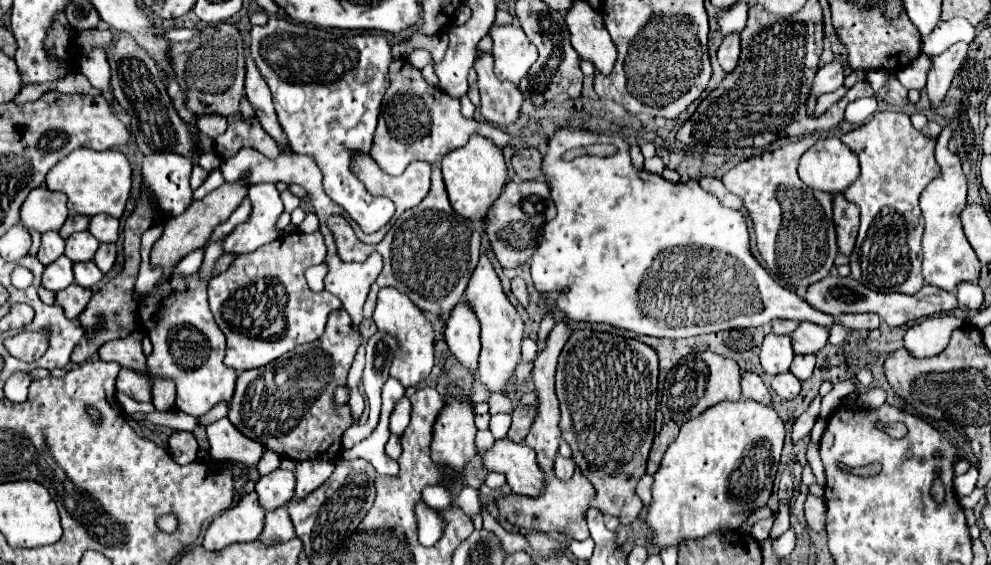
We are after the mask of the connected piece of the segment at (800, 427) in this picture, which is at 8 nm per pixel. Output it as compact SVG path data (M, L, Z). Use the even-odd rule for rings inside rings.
M817 395L810 404L809 408L796 418L791 433L793 443L796 443L798 440L810 434L820 414L821 400L822 397Z

